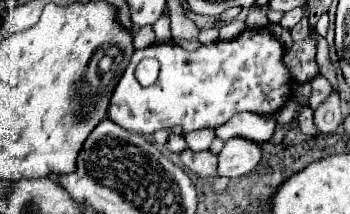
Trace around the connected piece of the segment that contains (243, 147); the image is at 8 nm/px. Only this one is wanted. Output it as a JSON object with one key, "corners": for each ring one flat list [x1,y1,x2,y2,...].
{"corners":[[228,140,218,154,218,176,244,176,258,166,260,156,260,146,248,140]]}

